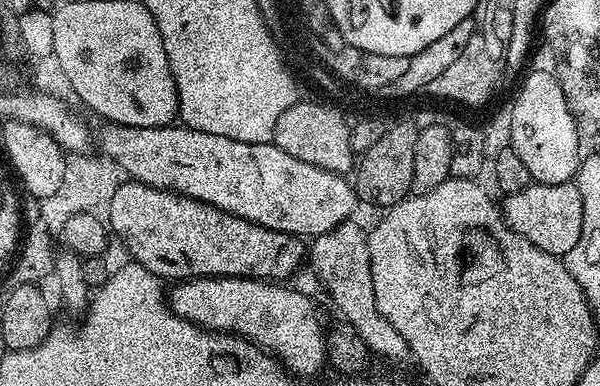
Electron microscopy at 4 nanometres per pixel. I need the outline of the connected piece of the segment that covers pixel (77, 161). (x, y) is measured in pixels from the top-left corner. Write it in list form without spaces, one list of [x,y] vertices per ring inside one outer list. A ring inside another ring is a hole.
[[[70,154],[67,157],[64,180],[60,188],[52,196],[39,201],[40,214],[37,221],[48,228],[50,233],[57,233],[62,229],[72,215],[89,214],[105,223],[109,223],[111,216],[112,198],[116,189],[131,181],[129,172],[125,171],[120,164],[105,156],[92,156],[93,154]]]

